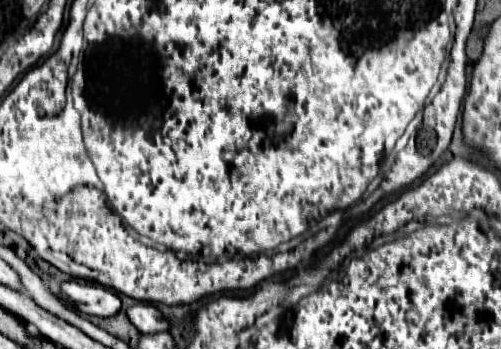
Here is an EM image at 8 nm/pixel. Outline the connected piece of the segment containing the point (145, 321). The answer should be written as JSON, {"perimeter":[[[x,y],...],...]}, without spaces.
{"perimeter":[[[138,303],[130,307],[128,317],[140,333],[160,333],[160,331],[170,329],[170,323],[162,317],[162,313],[154,305],[148,305],[148,303]]]}

